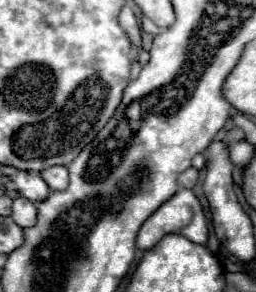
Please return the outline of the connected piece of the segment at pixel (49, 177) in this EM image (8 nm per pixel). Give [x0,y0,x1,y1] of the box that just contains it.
[41,165,69,191]

